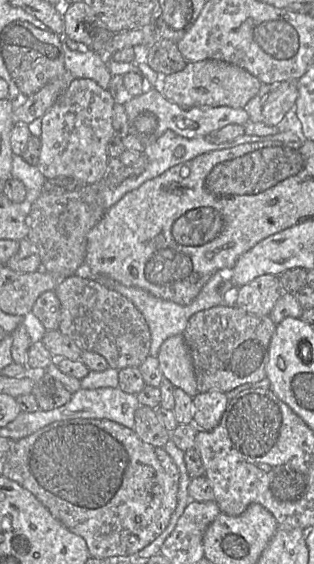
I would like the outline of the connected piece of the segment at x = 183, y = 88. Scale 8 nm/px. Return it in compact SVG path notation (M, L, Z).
M208 59L188 62L186 67L163 77L160 91L171 102L183 108L193 106L226 106L244 108L258 93L262 83L247 70L220 60Z

